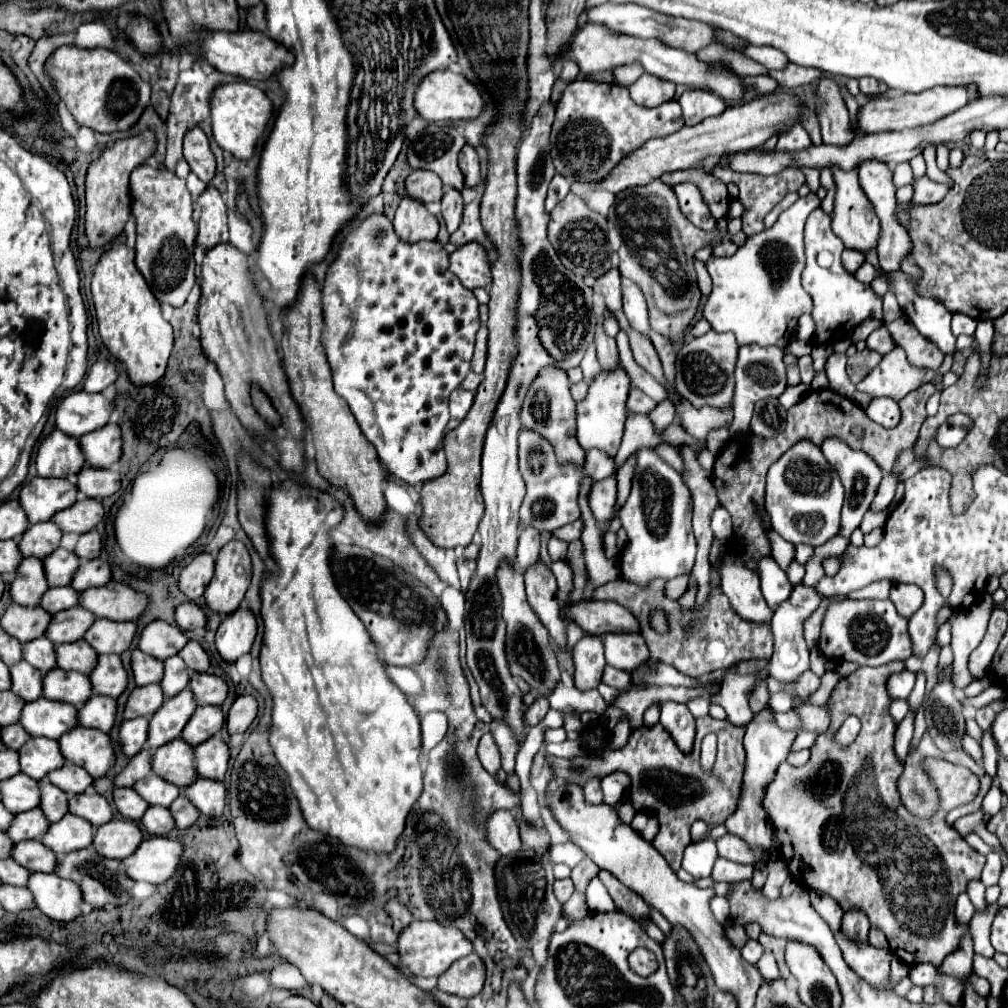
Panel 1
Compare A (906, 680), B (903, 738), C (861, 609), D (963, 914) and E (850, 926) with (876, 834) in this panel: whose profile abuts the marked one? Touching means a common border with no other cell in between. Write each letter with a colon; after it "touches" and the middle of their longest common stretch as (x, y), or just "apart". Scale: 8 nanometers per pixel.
A: touches (886, 680)
B: touches (893, 746)
C: touches (882, 664)
D: touches (954, 911)
E: touches (863, 912)

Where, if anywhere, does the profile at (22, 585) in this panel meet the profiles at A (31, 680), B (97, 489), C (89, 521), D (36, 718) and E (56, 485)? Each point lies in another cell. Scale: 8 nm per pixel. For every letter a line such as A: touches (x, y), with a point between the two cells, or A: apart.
A: apart
B: apart
C: apart
D: apart
E: apart

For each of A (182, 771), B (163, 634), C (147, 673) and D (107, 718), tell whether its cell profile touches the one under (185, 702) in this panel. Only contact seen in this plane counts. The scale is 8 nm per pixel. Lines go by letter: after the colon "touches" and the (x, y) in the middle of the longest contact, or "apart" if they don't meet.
A: touches (167, 743)
B: apart
C: apart
D: apart

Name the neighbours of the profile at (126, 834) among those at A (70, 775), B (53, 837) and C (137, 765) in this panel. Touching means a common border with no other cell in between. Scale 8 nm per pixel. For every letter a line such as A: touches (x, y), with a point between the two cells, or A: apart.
A: apart
B: touches (93, 837)
C: apart

